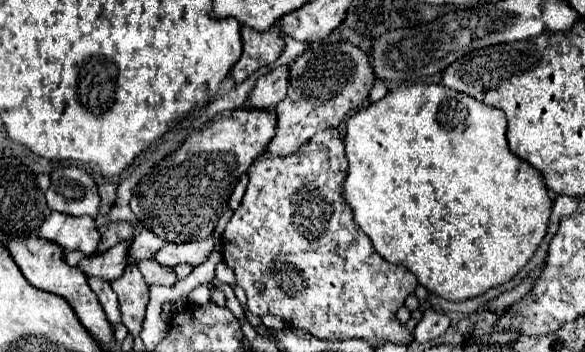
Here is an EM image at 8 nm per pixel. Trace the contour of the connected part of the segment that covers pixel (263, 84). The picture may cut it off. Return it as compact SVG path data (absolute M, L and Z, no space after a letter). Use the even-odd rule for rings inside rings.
M279 66L269 74L261 76L249 96L249 106L273 108L287 96L287 82L289 82L289 66Z

